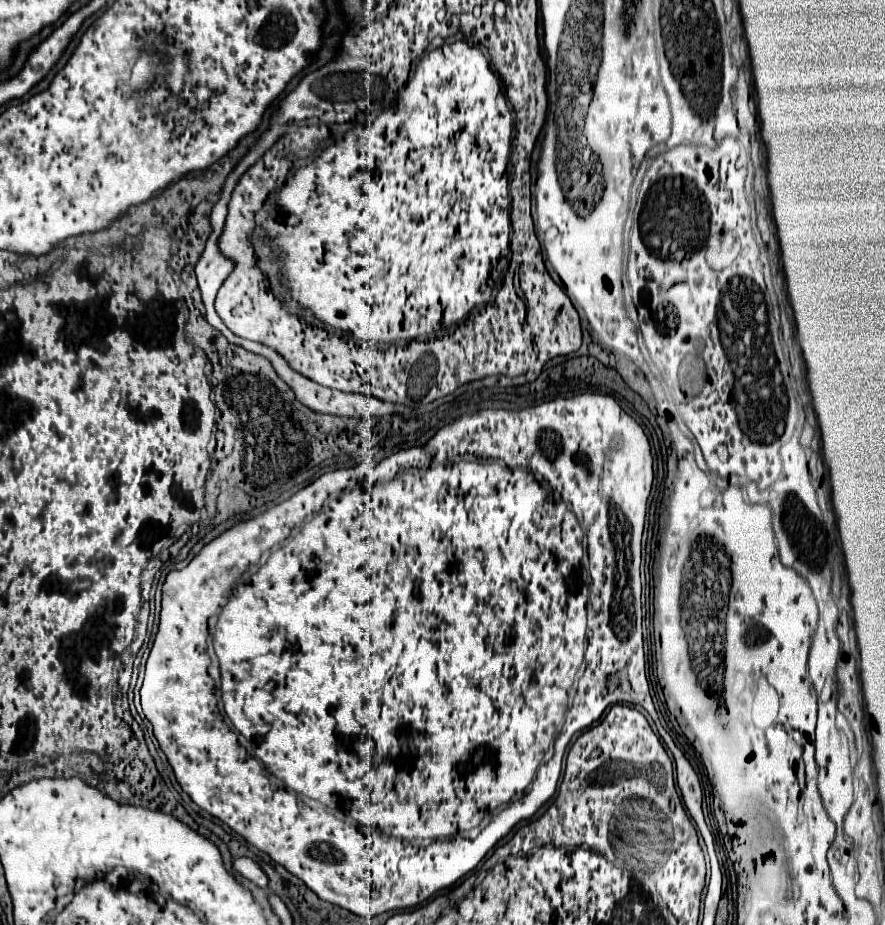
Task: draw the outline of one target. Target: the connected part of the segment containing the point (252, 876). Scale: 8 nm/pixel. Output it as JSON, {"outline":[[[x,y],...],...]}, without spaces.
{"outline":[[[237,858],[237,860],[235,860],[235,870],[241,872],[245,878],[249,878],[251,882],[255,882],[255,884],[261,886],[261,888],[267,888],[267,886],[269,886],[267,874],[265,874],[265,872],[261,870],[261,866],[259,866],[255,860],[251,860],[251,858]]]}

